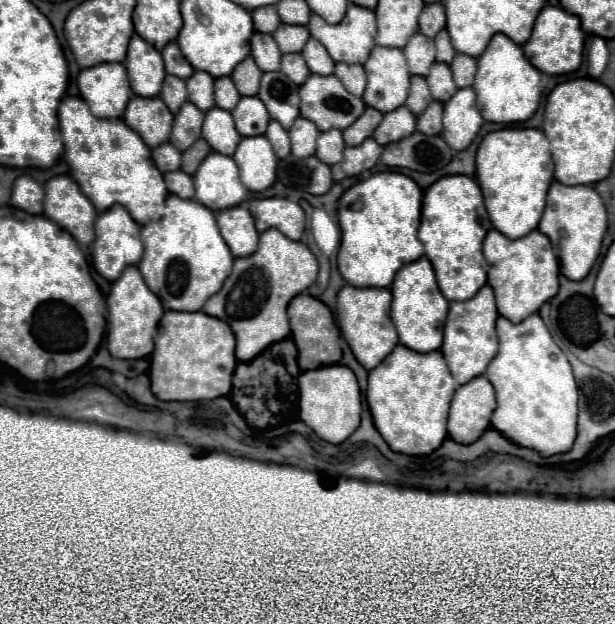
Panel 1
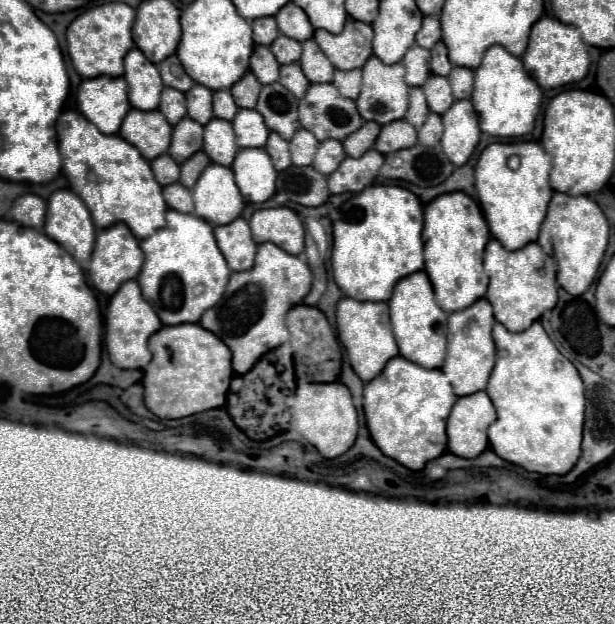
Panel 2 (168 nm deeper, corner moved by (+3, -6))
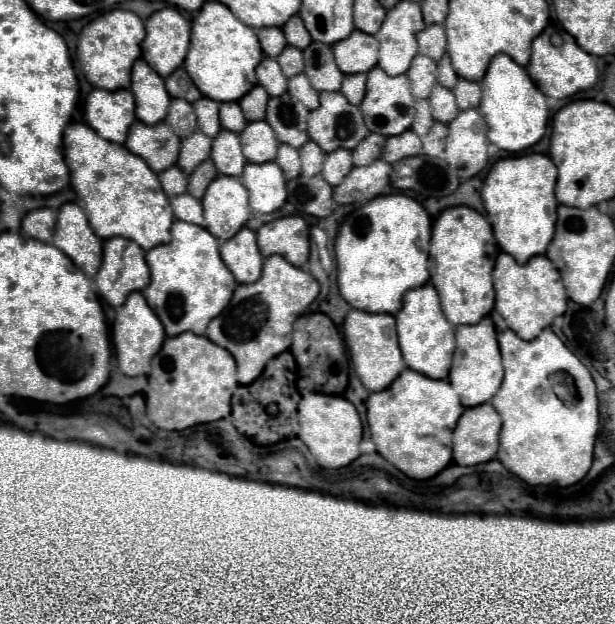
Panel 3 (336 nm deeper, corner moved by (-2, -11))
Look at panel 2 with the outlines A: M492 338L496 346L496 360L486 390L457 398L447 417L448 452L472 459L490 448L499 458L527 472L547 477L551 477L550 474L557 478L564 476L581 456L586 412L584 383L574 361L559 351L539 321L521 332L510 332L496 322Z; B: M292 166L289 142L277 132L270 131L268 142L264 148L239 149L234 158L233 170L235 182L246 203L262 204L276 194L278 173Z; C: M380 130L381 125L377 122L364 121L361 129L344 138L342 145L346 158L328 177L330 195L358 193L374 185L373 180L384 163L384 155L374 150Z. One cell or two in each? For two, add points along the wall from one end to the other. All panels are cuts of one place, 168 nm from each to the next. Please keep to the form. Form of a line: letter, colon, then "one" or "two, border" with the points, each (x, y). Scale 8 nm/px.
A: two, border (483, 391), (490, 399), (496, 416), (487, 428), (489, 447)
B: two, border (264, 148), (272, 161), (272, 166), (278, 172)
C: two, border (373, 149), (366, 150), (358, 157), (346, 157)

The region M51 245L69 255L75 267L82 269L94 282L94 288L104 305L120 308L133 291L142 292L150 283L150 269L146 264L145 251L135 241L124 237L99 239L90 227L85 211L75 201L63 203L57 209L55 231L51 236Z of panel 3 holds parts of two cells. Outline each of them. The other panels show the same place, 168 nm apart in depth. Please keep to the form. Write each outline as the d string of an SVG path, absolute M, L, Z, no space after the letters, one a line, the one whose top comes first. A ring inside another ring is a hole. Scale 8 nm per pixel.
M75 201L63 203L57 209L55 231L51 245L69 255L75 267L93 279L103 260L103 239L90 227L85 211Z
M110 237L103 240L103 260L93 277L94 288L104 305L112 305L113 309L120 308L133 291L142 292L150 283L150 269L146 264L145 251L135 241L124 237Z

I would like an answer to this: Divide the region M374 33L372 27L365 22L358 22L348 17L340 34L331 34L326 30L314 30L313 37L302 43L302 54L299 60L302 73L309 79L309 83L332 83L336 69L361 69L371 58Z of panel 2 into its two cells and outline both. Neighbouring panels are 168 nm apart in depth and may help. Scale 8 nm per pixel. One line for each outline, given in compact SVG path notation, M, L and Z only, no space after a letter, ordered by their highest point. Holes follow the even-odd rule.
M348 17L340 34L320 29L314 30L313 38L331 64L339 70L361 69L373 55L372 27L351 17Z
M314 38L302 43L302 54L299 60L302 73L309 79L309 83L332 83L336 68L325 56Z

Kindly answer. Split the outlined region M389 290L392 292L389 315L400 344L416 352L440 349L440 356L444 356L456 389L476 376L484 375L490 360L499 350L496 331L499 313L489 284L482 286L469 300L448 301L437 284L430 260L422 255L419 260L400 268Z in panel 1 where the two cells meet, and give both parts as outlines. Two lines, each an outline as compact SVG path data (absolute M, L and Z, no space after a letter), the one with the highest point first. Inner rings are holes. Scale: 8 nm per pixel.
M422 255L419 260L404 265L394 275L390 285L392 302L390 319L396 327L399 343L416 352L439 350L443 344L443 330L447 318L449 301L444 298L430 260Z
M486 283L473 298L464 301L449 301L449 309L443 330L440 356L452 374L456 389L476 376L484 375L490 360L499 350L496 322L499 313L493 288Z

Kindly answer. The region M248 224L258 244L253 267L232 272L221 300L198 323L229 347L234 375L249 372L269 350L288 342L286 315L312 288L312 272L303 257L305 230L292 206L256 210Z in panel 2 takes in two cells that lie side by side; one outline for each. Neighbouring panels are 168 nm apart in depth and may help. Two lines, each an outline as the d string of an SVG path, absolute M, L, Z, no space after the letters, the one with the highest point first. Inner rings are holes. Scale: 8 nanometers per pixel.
M291 205L256 210L248 224L256 244L272 242L287 254L303 255L305 230Z
M265 242L258 245L253 267L232 272L221 300L201 315L198 324L229 347L234 375L243 375L269 350L288 342L286 315L303 303L311 288L312 272L303 255L287 254L272 242Z

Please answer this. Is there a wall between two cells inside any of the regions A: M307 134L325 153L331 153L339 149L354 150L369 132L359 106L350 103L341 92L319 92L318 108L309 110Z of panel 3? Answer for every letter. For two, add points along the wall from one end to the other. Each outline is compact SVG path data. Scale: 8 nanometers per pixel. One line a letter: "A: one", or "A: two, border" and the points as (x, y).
A: one

